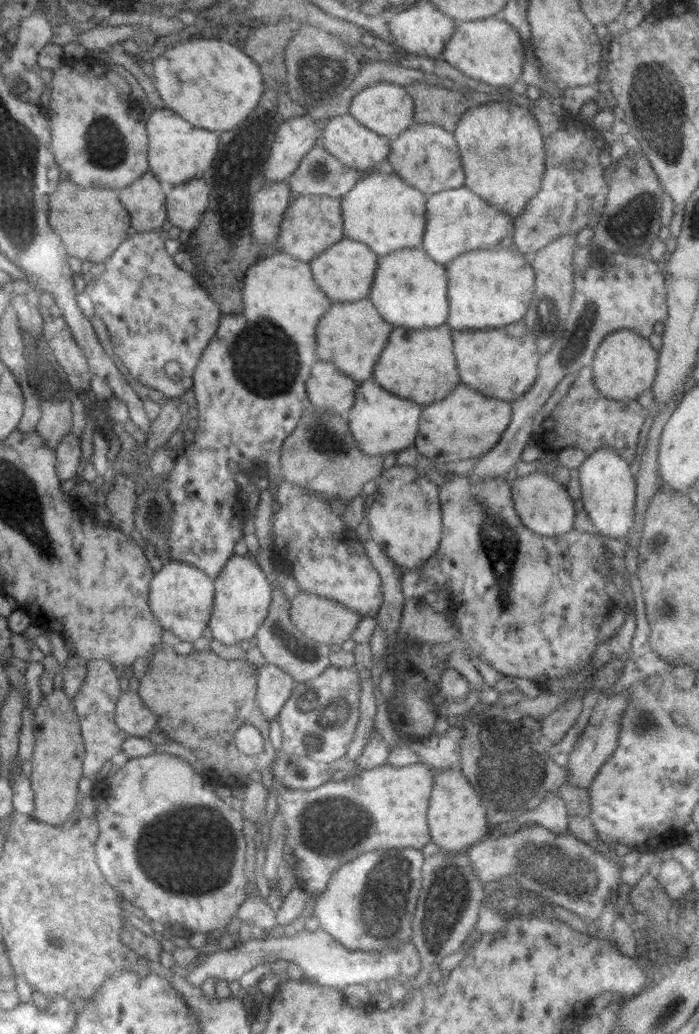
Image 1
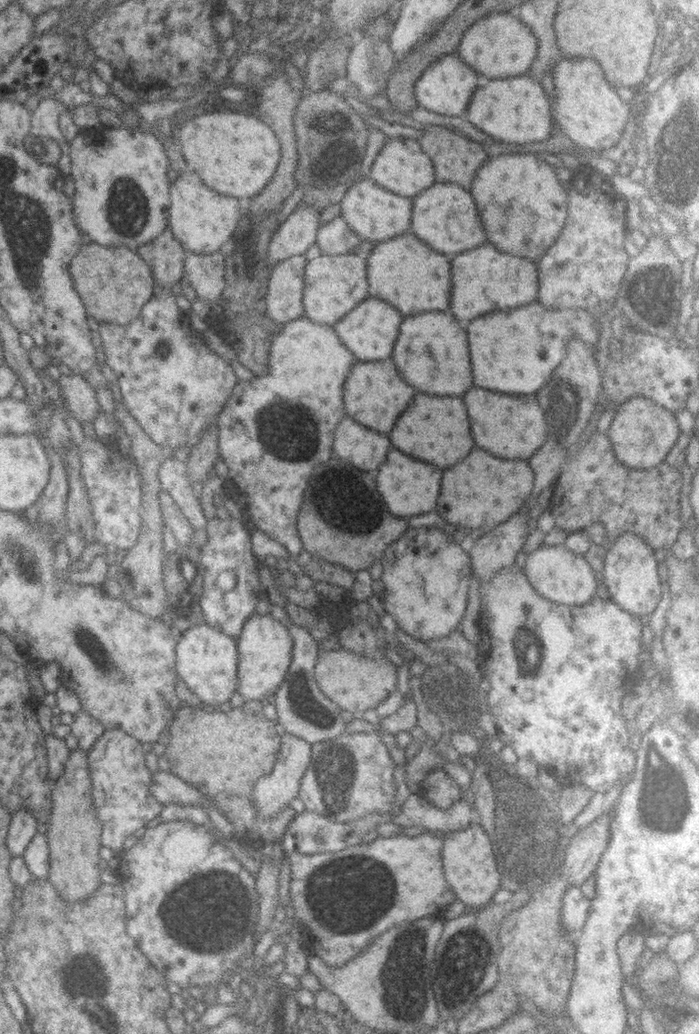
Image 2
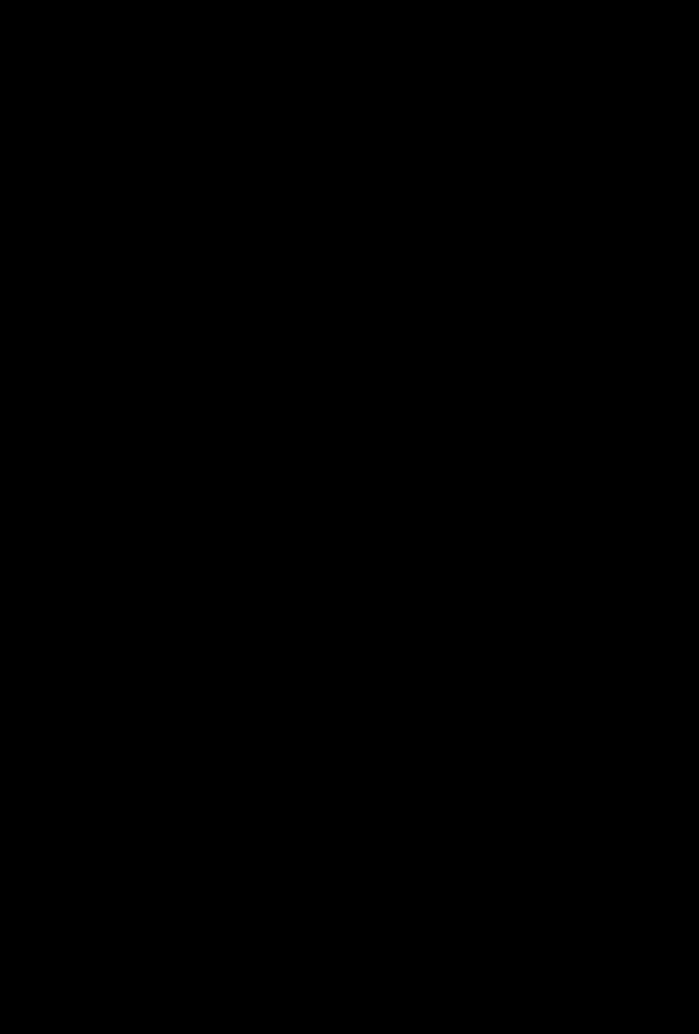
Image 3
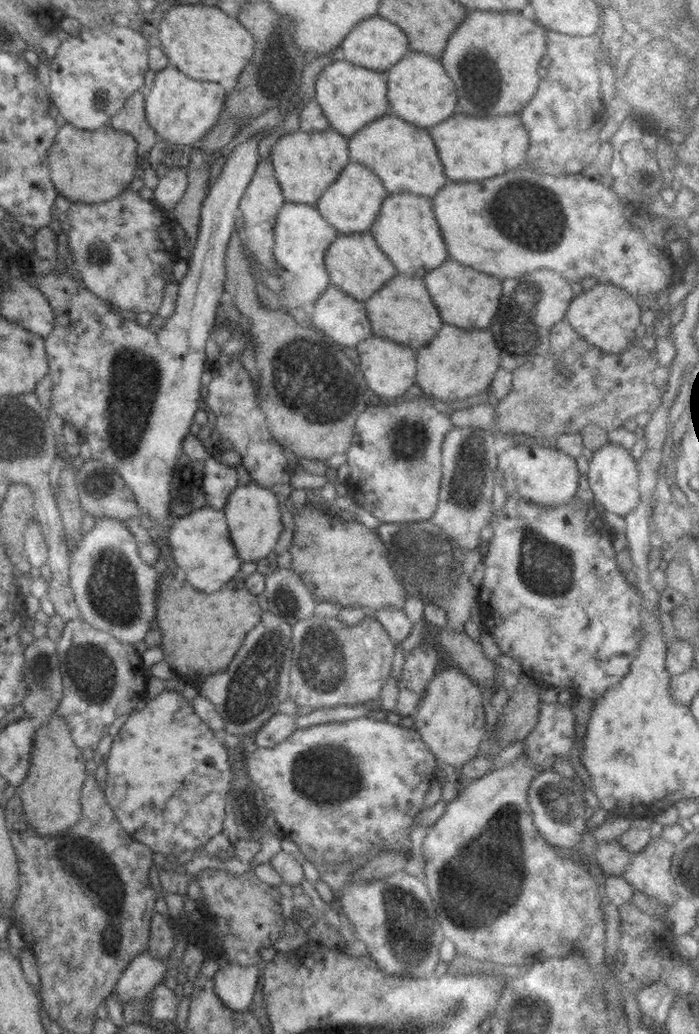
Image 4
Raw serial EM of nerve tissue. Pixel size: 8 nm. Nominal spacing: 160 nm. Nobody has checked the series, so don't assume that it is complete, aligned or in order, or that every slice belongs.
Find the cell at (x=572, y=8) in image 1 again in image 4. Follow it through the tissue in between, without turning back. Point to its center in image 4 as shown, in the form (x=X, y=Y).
(x=562, y=1)

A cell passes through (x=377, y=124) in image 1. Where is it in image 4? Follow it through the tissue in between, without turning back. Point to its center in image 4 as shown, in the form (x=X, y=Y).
(x=376, y=44)

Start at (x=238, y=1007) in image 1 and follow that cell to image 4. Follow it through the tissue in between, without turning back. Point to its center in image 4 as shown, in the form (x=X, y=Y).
(x=235, y=985)

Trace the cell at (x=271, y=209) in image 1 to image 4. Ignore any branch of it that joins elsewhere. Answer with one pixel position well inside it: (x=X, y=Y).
(x=263, y=198)

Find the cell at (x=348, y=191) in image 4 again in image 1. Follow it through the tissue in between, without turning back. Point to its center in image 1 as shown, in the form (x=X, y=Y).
(x=346, y=272)

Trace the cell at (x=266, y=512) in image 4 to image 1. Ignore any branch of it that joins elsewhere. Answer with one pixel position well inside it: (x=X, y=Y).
(x=243, y=594)

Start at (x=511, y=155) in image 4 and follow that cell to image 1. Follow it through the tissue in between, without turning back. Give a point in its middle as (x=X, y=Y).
(x=457, y=221)

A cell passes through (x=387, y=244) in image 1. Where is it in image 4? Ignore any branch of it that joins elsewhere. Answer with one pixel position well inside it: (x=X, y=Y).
(x=403, y=156)

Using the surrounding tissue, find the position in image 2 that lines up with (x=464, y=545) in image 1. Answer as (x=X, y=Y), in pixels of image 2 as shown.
(x=479, y=609)

